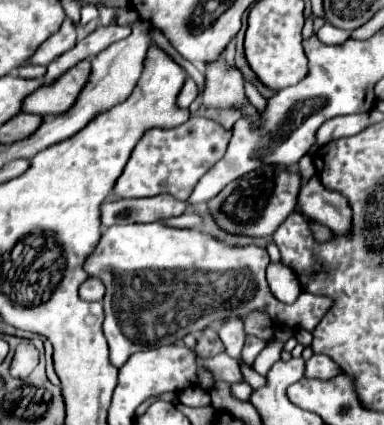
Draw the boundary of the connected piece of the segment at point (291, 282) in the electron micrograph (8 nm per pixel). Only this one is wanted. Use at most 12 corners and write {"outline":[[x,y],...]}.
{"outline":[[282,262],[266,268],[272,294],[284,304],[302,292],[294,270]]}

